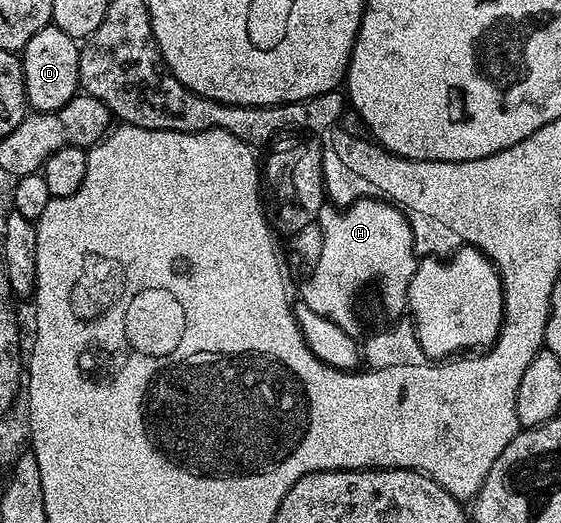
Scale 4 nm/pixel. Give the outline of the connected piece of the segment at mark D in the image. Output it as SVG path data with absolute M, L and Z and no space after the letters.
M55 26L44 27L27 41L19 58L25 78L25 102L34 112L54 111L79 94L79 57L81 48L78 40L72 39L63 29Z

